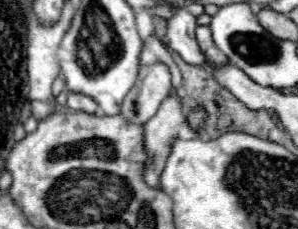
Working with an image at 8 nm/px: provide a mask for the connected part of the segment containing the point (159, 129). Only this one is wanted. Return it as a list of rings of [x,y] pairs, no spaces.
[[[169,94],[159,106],[157,114],[143,126],[143,146],[145,146],[145,166],[143,178],[147,186],[159,186],[159,174],[165,168],[169,156],[169,144],[177,138],[179,124],[185,120],[183,104],[179,94]]]

